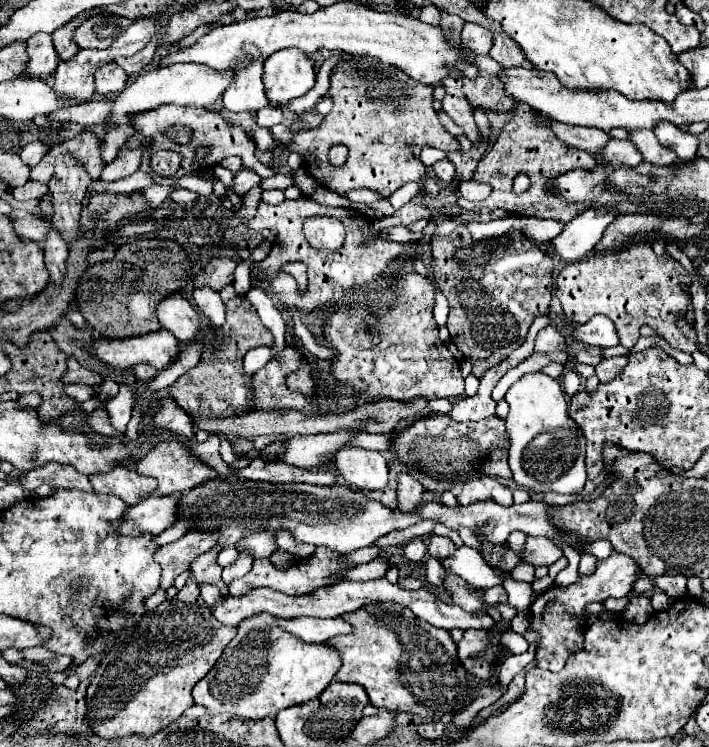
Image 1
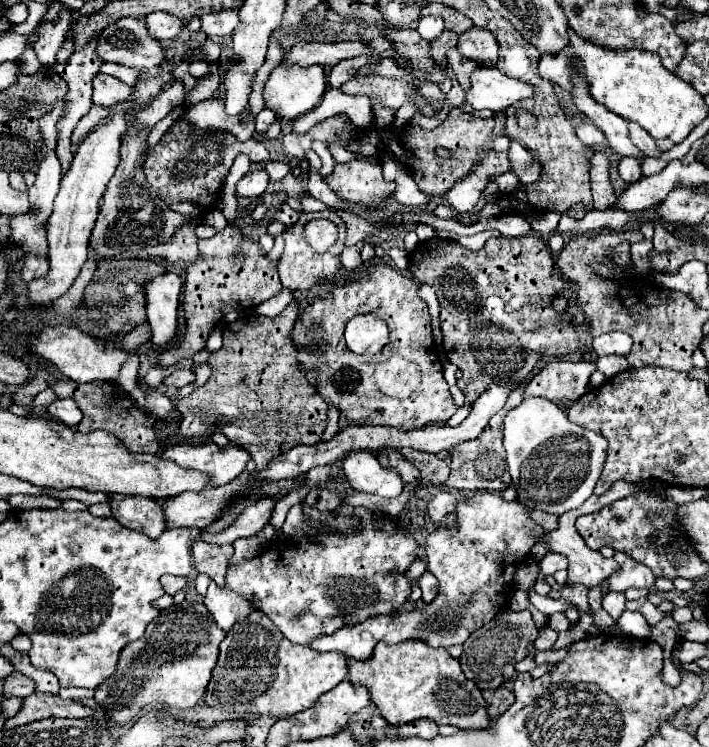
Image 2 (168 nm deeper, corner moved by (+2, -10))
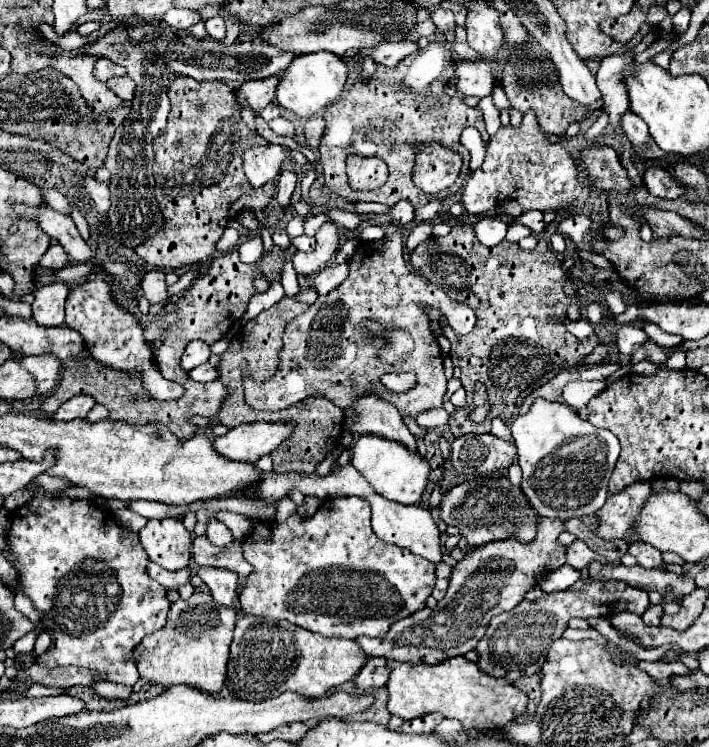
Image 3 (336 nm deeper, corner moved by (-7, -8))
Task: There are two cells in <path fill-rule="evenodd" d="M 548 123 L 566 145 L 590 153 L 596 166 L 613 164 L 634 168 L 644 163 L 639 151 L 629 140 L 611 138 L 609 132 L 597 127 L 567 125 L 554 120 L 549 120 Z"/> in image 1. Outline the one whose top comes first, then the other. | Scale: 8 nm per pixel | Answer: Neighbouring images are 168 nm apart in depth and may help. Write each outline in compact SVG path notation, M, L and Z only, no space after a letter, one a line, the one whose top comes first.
M549 120L548 123L566 145L590 153L596 161L596 166L607 166L608 162L601 152L612 139L609 132L597 127L567 125L554 120Z
M609 140L606 148L602 149L602 157L608 164L623 165L627 168L634 168L644 163L642 156L636 147L629 140Z

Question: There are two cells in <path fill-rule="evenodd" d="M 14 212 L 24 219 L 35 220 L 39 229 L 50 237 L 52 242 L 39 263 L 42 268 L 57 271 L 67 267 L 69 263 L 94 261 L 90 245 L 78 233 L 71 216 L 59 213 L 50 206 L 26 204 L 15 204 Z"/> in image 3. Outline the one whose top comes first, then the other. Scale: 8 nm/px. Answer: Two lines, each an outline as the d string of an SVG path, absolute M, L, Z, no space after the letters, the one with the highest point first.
M15 204L14 212L24 219L35 220L39 229L42 229L51 241L60 243L64 247L69 255L70 263L94 261L90 245L78 233L71 216L59 213L50 206L28 206L26 204Z
M52 241L48 251L42 256L39 266L47 270L57 271L57 269L67 267L69 263L70 258L64 247L60 243Z

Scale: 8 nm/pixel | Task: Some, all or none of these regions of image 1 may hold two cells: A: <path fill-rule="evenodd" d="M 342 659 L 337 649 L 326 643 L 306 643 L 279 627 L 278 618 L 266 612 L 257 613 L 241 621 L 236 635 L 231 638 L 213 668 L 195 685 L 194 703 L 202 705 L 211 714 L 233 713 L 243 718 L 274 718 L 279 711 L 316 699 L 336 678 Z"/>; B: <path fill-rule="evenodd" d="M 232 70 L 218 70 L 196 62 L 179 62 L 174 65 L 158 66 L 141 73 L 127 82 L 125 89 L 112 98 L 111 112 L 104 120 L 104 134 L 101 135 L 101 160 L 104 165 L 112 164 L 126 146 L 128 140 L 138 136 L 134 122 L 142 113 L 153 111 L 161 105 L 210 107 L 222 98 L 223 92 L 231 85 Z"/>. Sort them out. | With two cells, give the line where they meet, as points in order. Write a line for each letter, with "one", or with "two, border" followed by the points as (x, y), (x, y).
A: one
B: one

